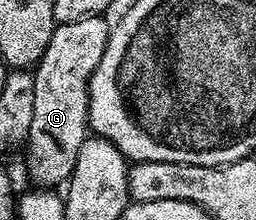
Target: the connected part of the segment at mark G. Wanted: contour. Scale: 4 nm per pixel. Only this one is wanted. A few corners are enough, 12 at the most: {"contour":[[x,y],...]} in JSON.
{"contour":[[56,24],[34,66],[36,186],[71,180],[109,25]]}

